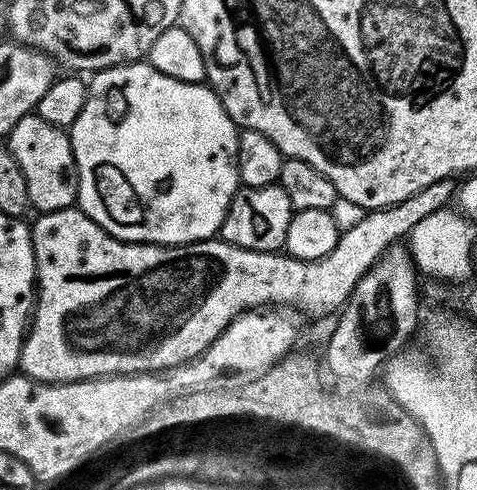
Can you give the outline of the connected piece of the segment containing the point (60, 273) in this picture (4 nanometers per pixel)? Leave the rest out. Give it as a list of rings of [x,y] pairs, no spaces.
[[[445,179],[444,181],[436,181],[436,185],[428,185],[428,189],[416,193],[416,197],[410,197],[408,201],[402,201],[400,205],[392,205],[379,211],[367,211],[361,216],[363,219],[356,220],[347,231],[345,228],[339,234],[336,249],[332,249],[332,253],[328,253],[319,259],[297,259],[277,251],[244,249],[224,242],[221,237],[203,239],[200,243],[179,243],[177,245],[124,243],[121,239],[109,235],[100,225],[96,225],[96,221],[89,219],[77,206],[39,214],[37,216],[38,220],[32,223],[30,227],[30,236],[34,246],[34,260],[38,270],[36,310],[33,312],[28,334],[22,344],[21,374],[41,383],[75,383],[81,379],[101,379],[103,375],[149,375],[160,371],[170,371],[174,367],[183,367],[184,364],[200,357],[200,353],[204,353],[204,349],[208,349],[208,345],[212,345],[212,341],[216,341],[216,337],[220,337],[220,333],[224,333],[226,326],[244,311],[266,309],[271,305],[277,305],[279,307],[293,307],[295,311],[301,311],[307,316],[326,315],[332,311],[338,313],[350,299],[350,295],[356,289],[359,281],[370,272],[370,266],[386,252],[387,248],[405,240],[409,236],[410,230],[420,221],[424,221],[424,217],[428,217],[428,213],[443,210],[449,204],[446,202],[449,199],[451,202],[455,195],[455,180]]]

